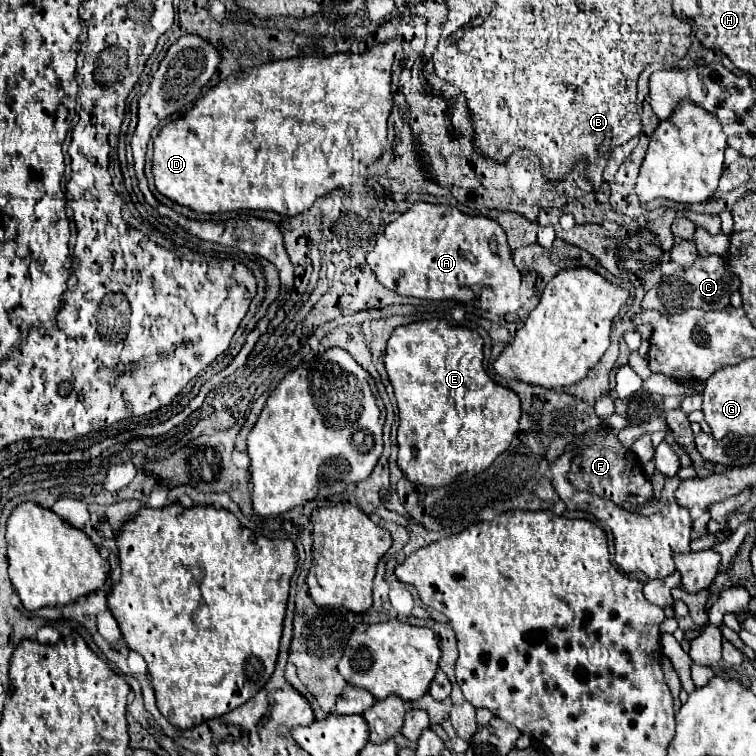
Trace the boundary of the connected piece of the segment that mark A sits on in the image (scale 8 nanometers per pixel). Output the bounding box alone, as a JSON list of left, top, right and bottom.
[366,203,522,315]

